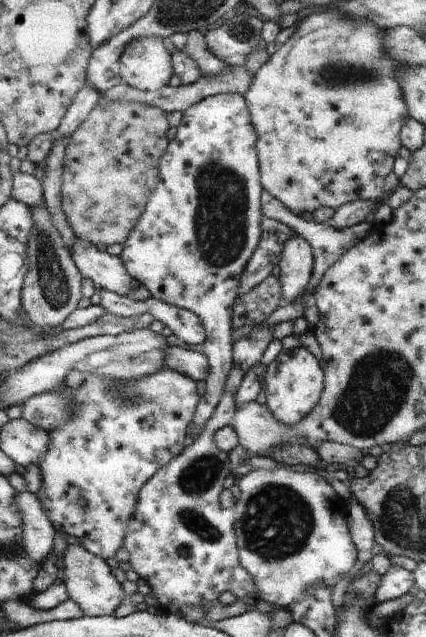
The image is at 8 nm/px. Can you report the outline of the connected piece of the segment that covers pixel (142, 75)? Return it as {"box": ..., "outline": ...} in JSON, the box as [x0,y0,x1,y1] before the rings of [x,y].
{"box":[120,38,173,91],"outline":[[[137,38],[120,58],[124,83],[141,91],[157,91],[173,78],[173,54],[161,38]]]}

